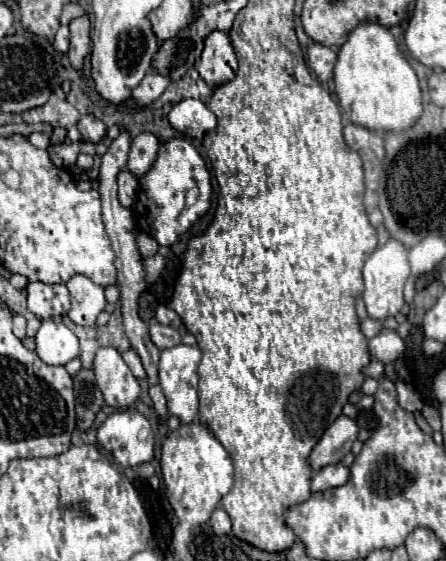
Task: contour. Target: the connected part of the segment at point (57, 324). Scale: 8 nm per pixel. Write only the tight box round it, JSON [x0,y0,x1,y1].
[35,319,79,365]

